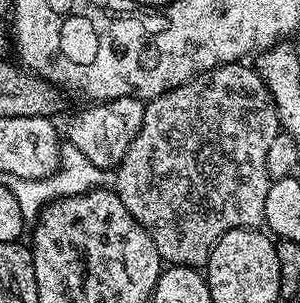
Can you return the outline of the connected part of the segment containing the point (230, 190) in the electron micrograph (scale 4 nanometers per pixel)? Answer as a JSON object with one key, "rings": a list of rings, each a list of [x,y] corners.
{"rings":[[[237,61],[228,65],[219,65],[215,69],[197,74],[193,79],[165,91],[160,97],[155,97],[144,104],[141,131],[137,131],[129,151],[125,151],[125,159],[121,159],[118,169],[114,170],[114,192],[118,193],[121,203],[125,203],[125,211],[129,211],[129,215],[133,215],[133,219],[137,219],[137,223],[141,223],[141,227],[145,227],[145,231],[149,231],[164,262],[171,265],[206,266],[209,255],[221,239],[221,235],[234,229],[254,229],[264,224],[265,195],[269,195],[269,187],[273,180],[267,174],[265,155],[269,153],[269,147],[273,143],[273,139],[277,139],[279,132],[281,132],[279,116],[273,99],[269,95],[269,87],[265,87],[258,68],[251,66],[250,69],[247,63]]]}

